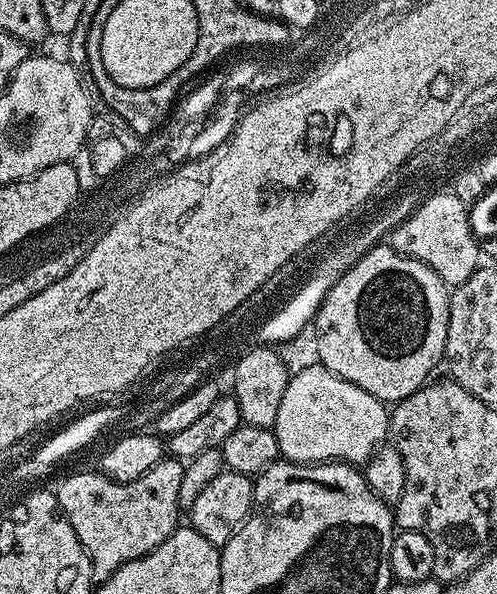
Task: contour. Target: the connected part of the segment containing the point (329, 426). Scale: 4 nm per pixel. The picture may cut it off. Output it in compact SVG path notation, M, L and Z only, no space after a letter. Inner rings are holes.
M321 364L307 366L287 379L281 408L277 408L274 424L279 453L288 462L349 462L366 464L389 438L389 410L380 398L369 396L365 388L357 388L349 380L326 370Z

